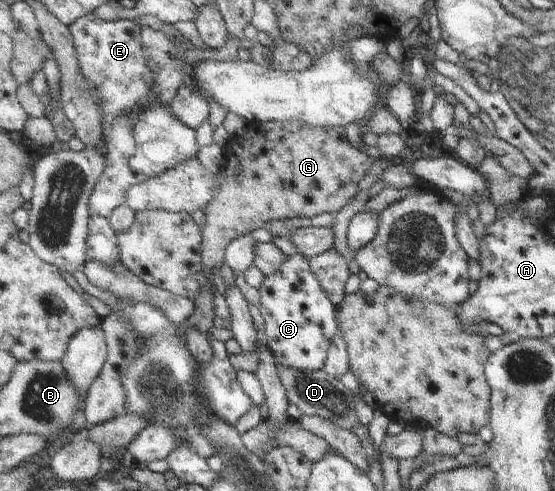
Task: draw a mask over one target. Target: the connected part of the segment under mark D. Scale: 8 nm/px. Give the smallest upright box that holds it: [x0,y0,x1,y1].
[276,362,360,429]

